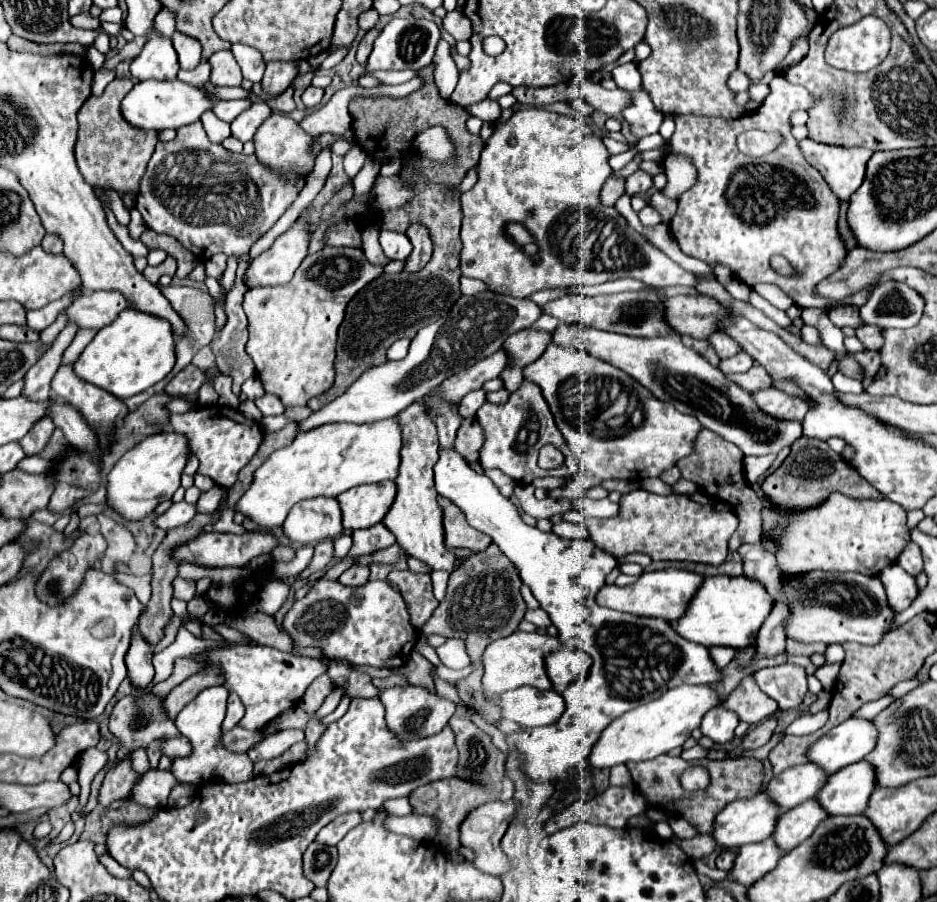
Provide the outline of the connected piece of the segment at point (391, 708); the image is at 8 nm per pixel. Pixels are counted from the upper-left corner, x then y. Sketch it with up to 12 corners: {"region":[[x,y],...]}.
{"region":[[424,687],[380,693],[402,741],[436,735],[456,705]]}

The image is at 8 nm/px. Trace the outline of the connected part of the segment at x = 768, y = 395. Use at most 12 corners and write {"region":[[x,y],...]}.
{"region":[[768,387],[752,393],[756,405],[772,419],[802,421],[802,399]]}

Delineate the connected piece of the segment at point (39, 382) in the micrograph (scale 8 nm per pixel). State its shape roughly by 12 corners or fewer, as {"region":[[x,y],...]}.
{"region":[[68,323],[52,347],[24,375],[22,395],[50,399],[50,381],[70,345],[76,325]]}

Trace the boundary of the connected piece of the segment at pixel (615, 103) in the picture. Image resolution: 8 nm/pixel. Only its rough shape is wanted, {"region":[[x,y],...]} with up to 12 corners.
{"region":[[582,81],[584,99],[608,117],[620,117],[632,95]]}

